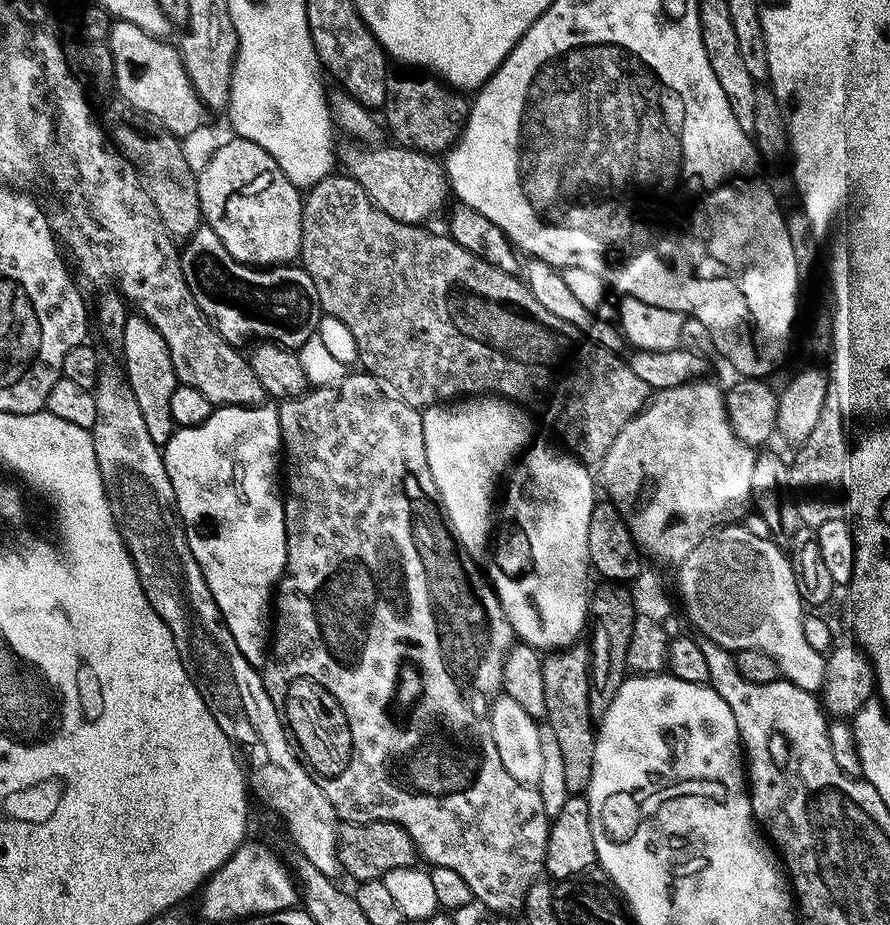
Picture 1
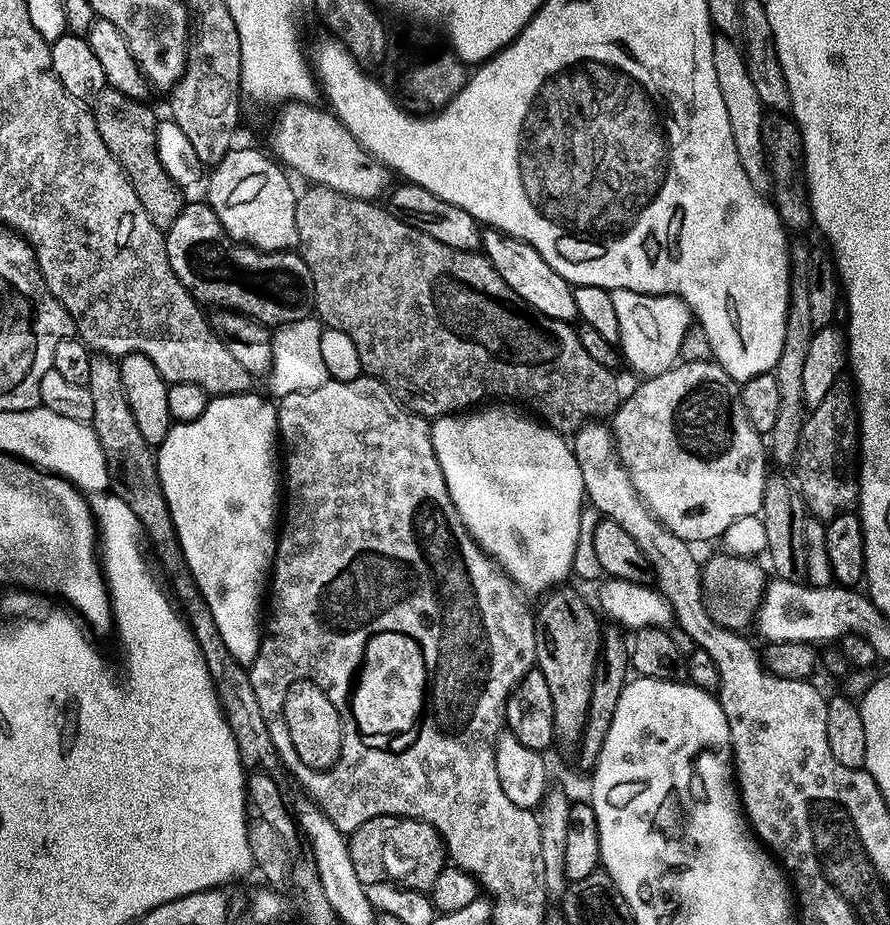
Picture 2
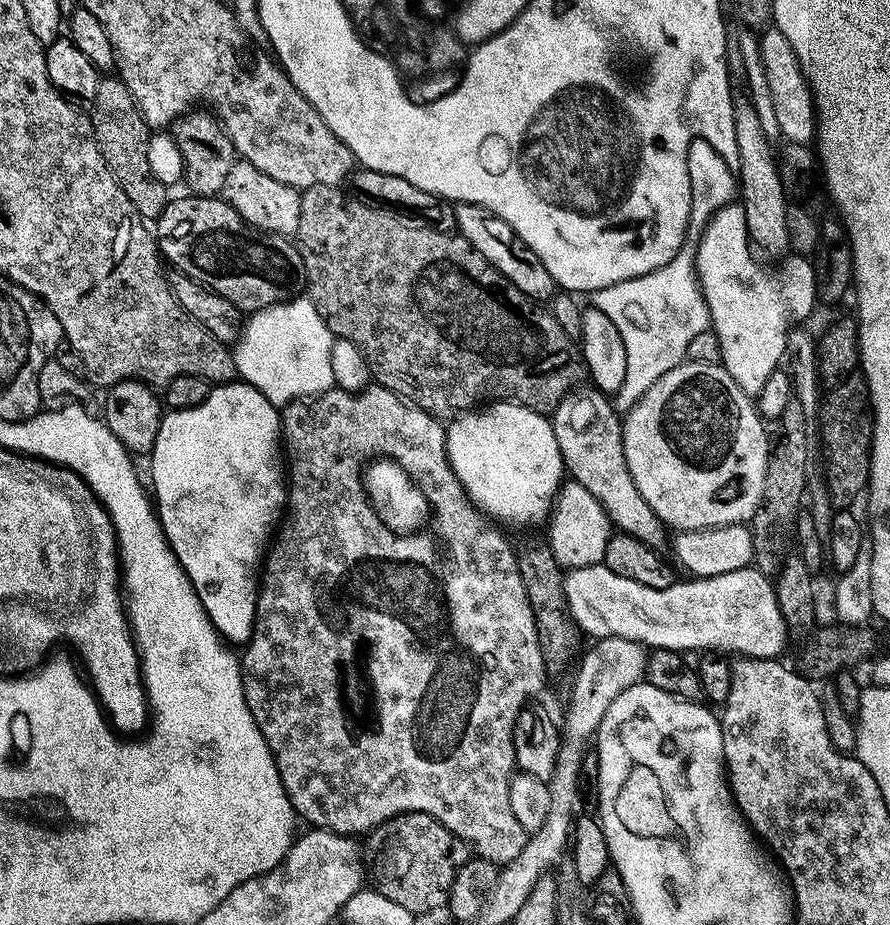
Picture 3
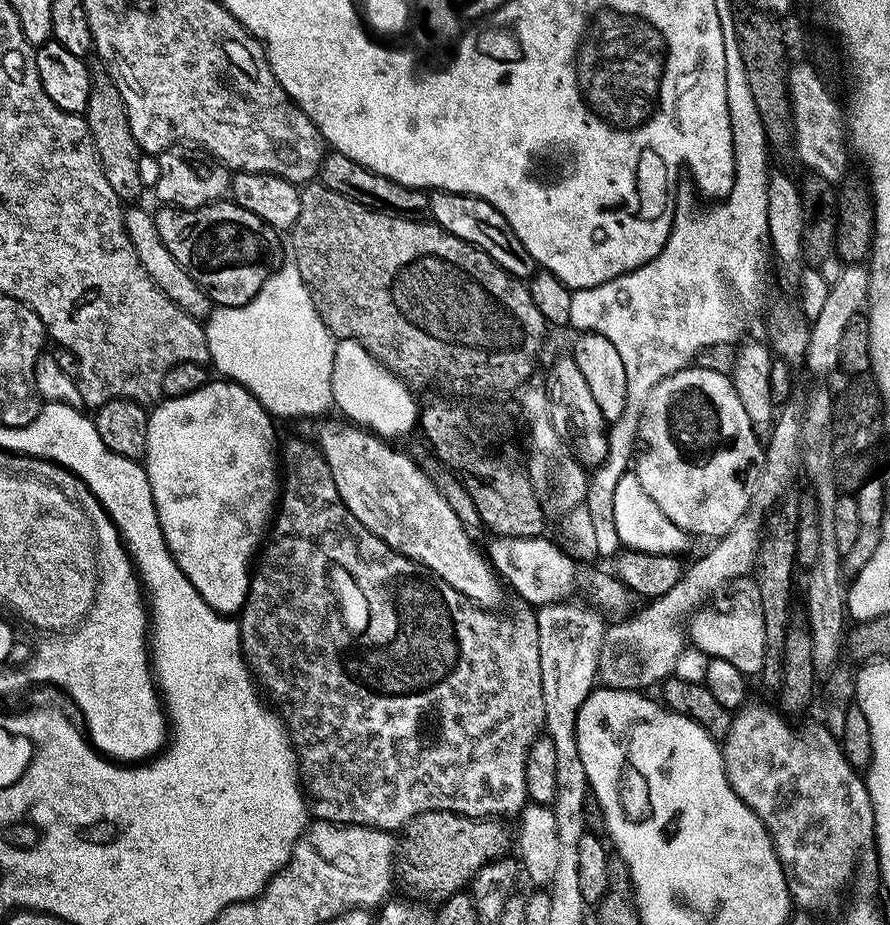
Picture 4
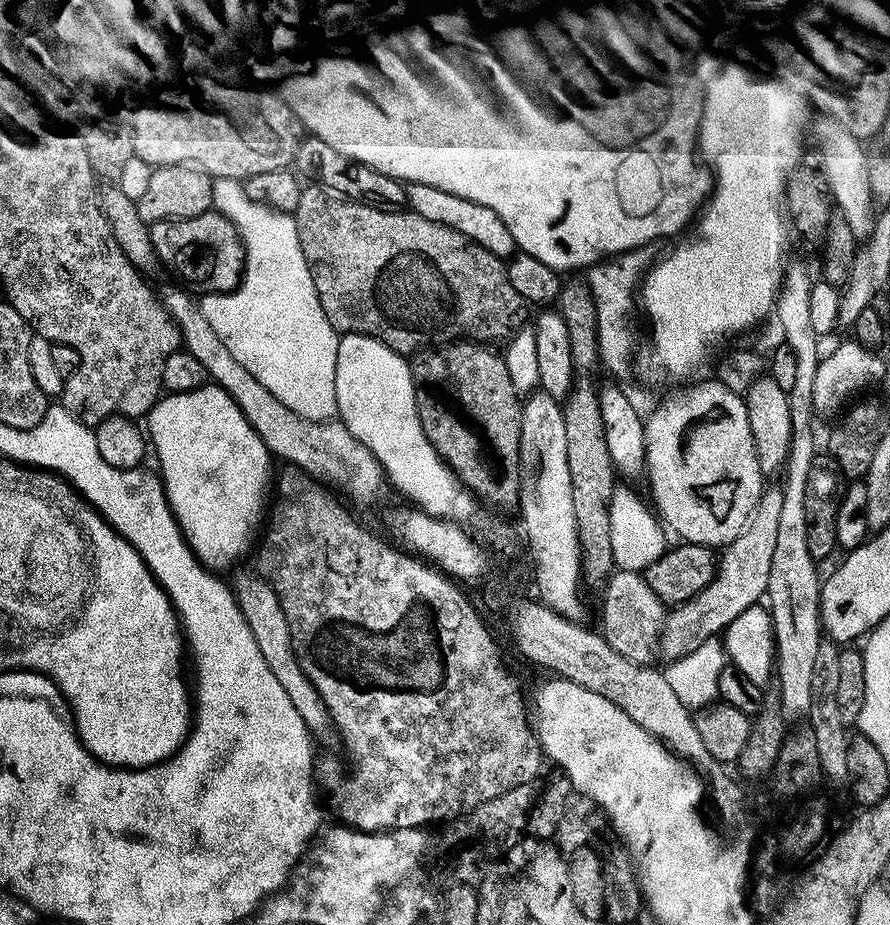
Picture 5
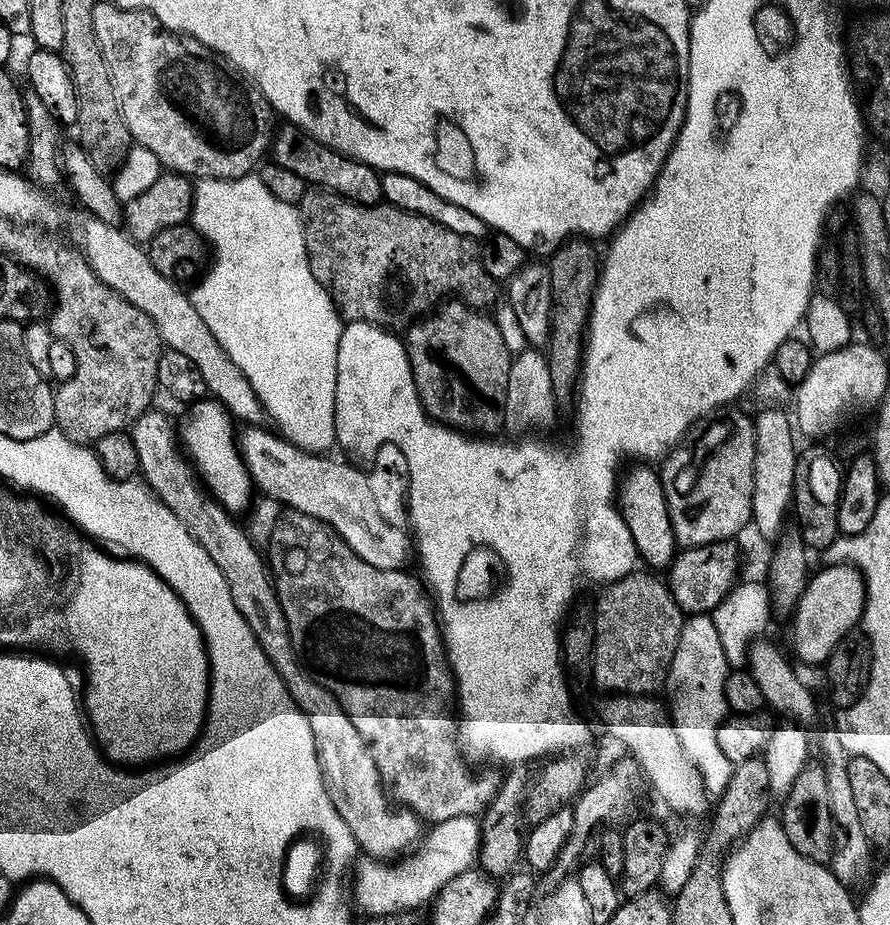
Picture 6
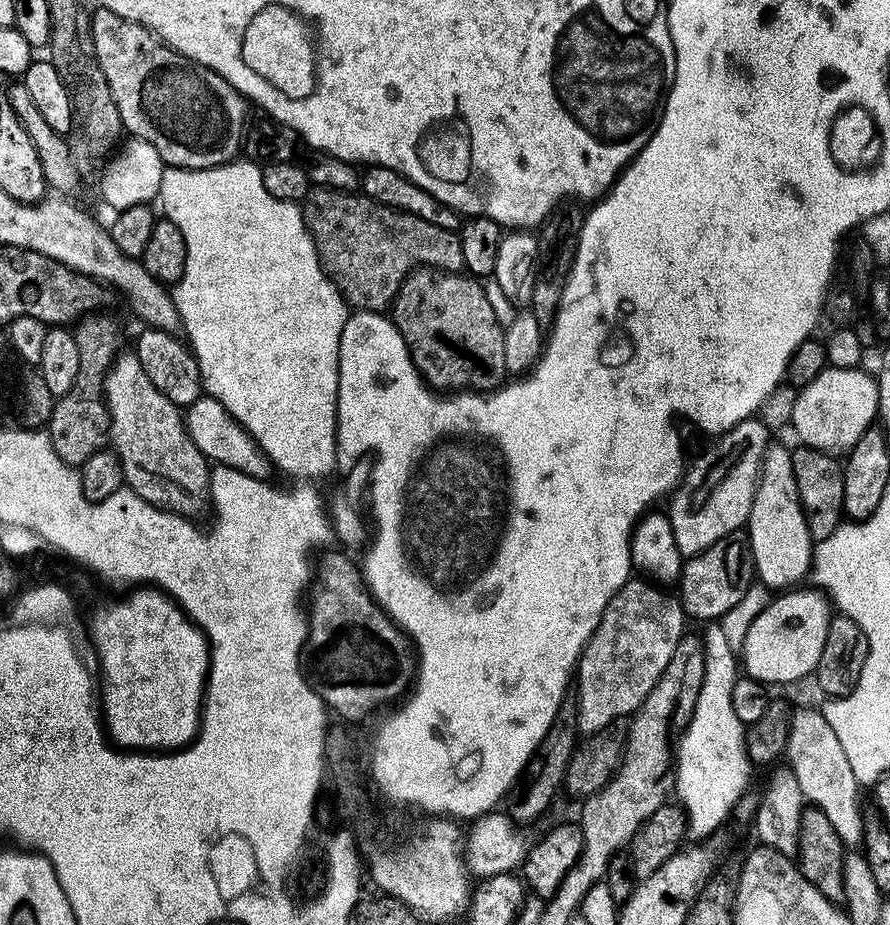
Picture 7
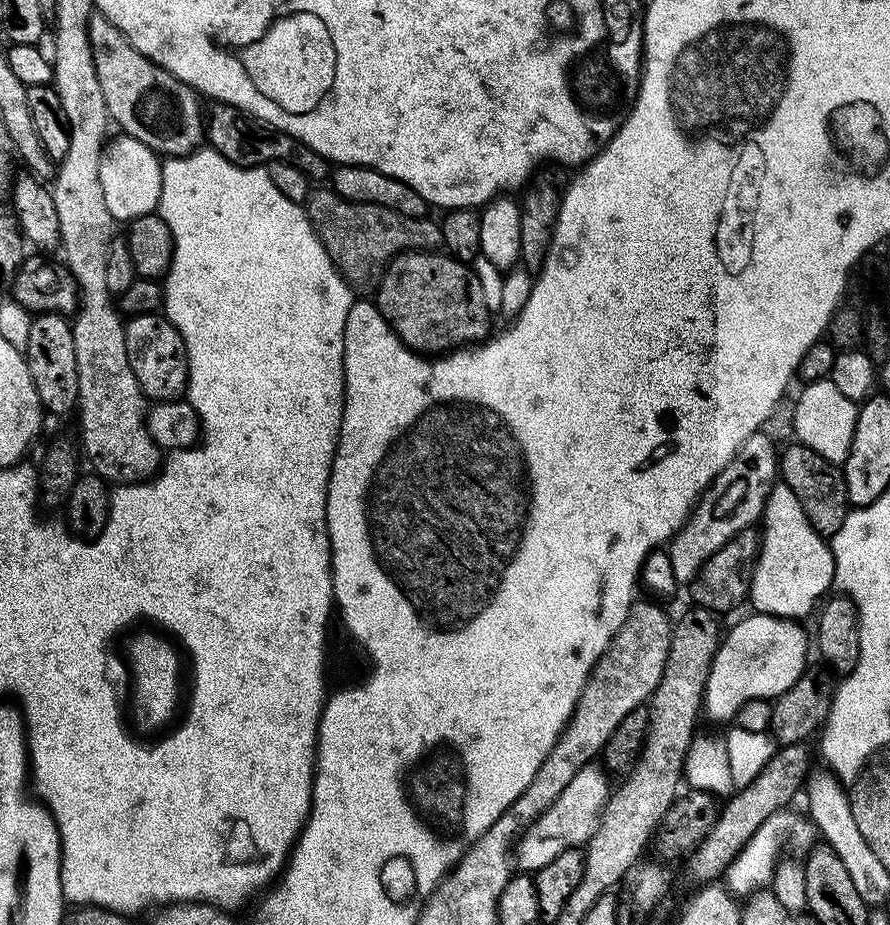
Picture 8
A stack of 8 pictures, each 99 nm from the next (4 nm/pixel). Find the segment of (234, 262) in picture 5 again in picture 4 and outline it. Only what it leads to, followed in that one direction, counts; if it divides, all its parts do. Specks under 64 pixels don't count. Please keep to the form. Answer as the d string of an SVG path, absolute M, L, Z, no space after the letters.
M217 202L201 208L160 206L157 209L154 212L154 226L158 226L158 234L166 250L170 250L170 254L174 254L174 262L178 262L178 266L182 266L182 270L186 270L186 274L190 274L190 278L200 284L204 294L212 299L213 305L221 308L244 307L246 302L256 297L258 290L262 290L262 286L277 267L277 233L257 216L250 214L250 210L234 202Z

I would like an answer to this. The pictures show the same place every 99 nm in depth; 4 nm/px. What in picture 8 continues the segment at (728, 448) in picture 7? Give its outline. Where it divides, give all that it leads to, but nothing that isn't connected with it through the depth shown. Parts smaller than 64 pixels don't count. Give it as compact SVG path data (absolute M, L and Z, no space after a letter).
M763 430L755 432L746 438L746 442L742 442L731 462L704 489L689 512L688 519L672 537L667 554L677 585L691 585L702 565L719 548L726 546L726 542L730 542L730 538L734 538L742 530L753 527L763 517L764 503L777 480L777 445Z

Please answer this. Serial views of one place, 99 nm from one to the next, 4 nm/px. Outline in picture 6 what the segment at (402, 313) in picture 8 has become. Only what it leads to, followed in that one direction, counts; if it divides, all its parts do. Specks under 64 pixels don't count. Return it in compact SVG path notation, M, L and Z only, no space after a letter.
M455 298L439 307L409 324L402 336L416 397L426 415L438 424L465 434L499 433L504 426L504 403L514 353L506 346L491 315Z

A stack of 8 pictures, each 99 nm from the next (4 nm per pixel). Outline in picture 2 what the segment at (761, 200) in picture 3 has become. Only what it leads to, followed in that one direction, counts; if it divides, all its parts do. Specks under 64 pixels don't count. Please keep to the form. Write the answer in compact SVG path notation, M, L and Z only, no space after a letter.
M721 34L715 35L714 40L714 72L718 77L719 89L722 90L722 100L726 103L727 117L730 121L730 132L734 139L734 148L738 153L746 176L758 190L769 187L768 163L762 150L762 122L766 109L756 93L754 82L750 81L747 61L741 47L731 38Z

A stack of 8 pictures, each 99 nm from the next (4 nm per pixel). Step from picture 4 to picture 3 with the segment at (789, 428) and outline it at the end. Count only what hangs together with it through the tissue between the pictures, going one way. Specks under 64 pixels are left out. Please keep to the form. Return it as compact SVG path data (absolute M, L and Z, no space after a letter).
M613 636L605 640L597 639L593 644L596 645L584 657L579 657L580 669L577 670L576 681L572 684L566 724L562 726L564 741L560 745L557 758L562 758L566 752L574 752L576 759L580 761L585 742L589 743L593 739L606 710L610 710L610 702L614 702L614 698L618 698L622 690L630 690L630 686L644 680L646 649L643 644Z

